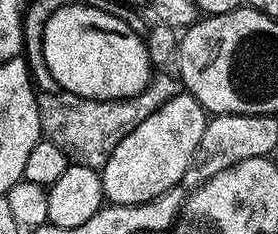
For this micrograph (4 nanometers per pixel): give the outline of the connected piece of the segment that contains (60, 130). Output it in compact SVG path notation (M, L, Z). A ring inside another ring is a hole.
M157 73L149 82L149 86L139 95L126 97L124 101L101 101L100 99L87 99L76 97L73 93L62 92L60 95L41 95L37 98L41 132L44 140L55 143L63 155L67 155L74 165L86 165L100 171L111 159L111 151L143 123L163 107L179 91L179 81L176 76Z

